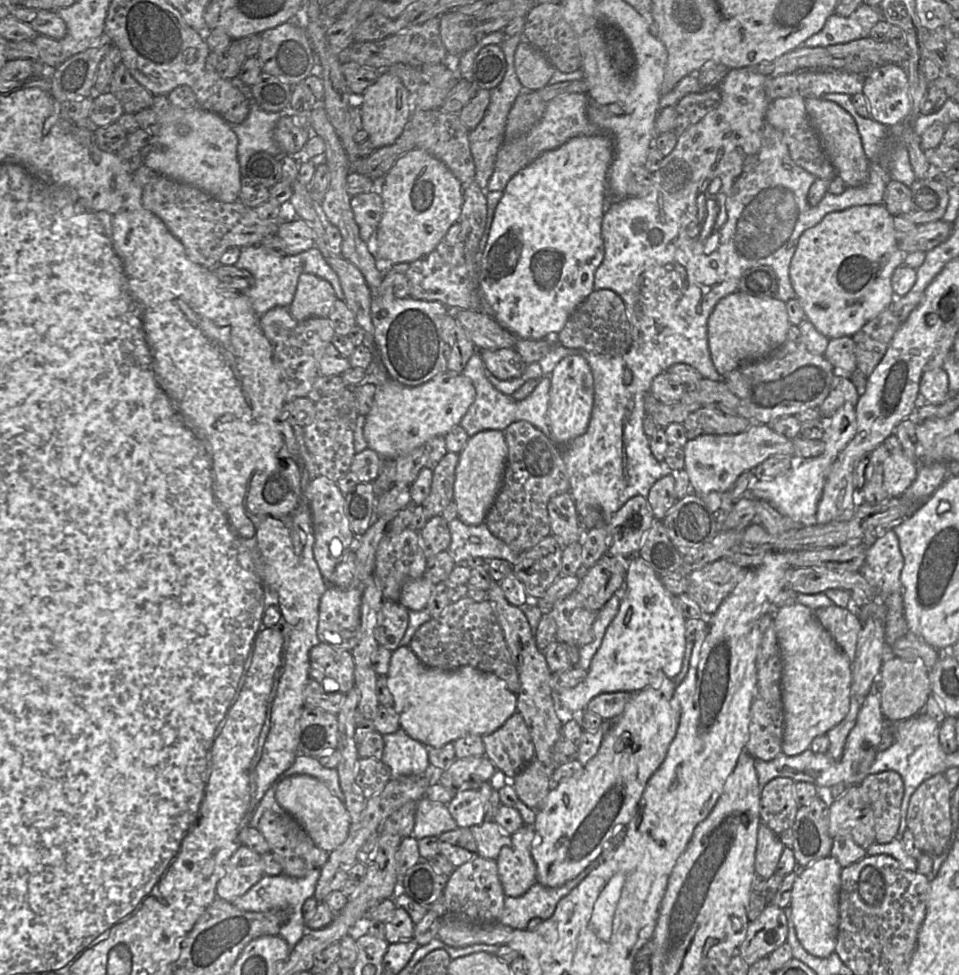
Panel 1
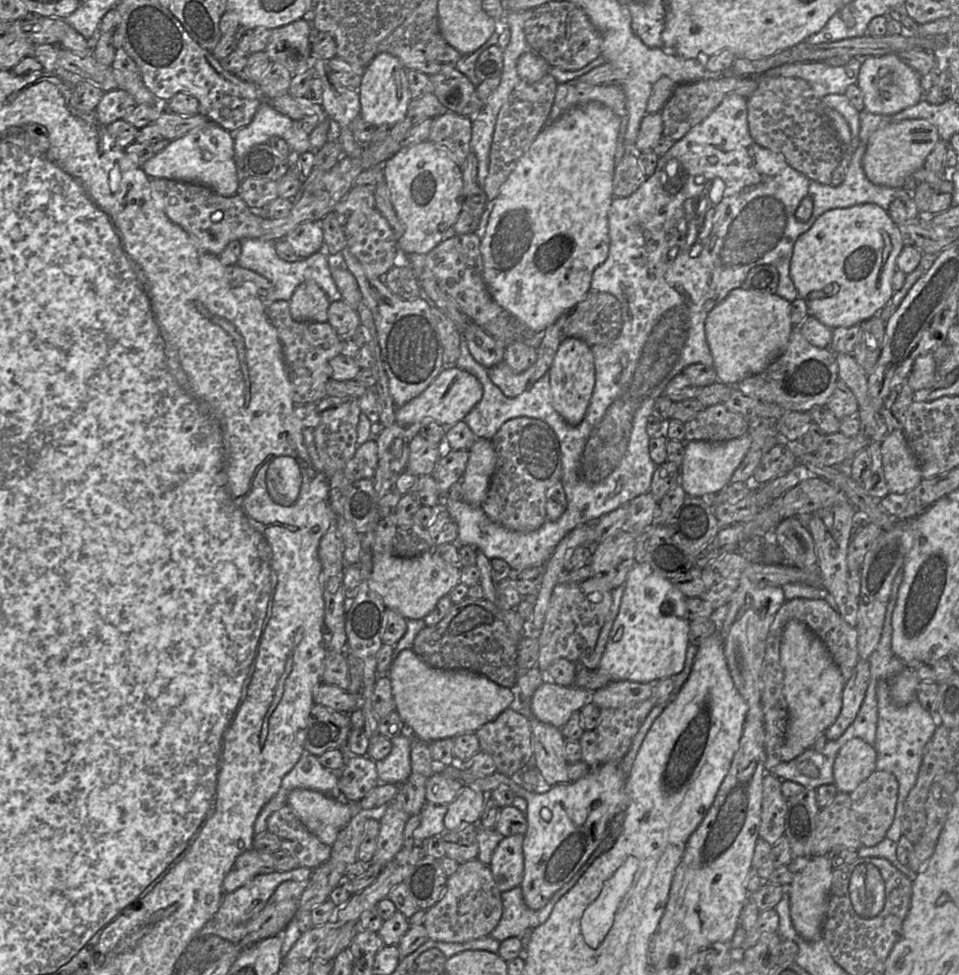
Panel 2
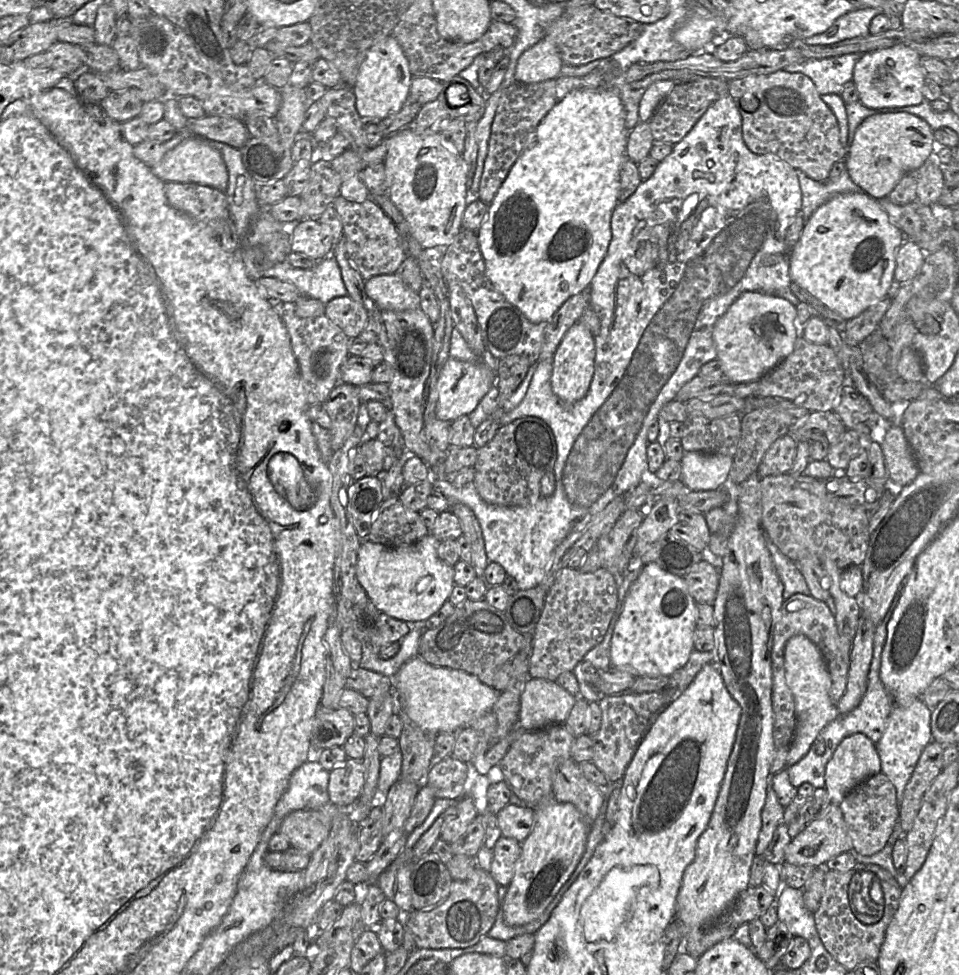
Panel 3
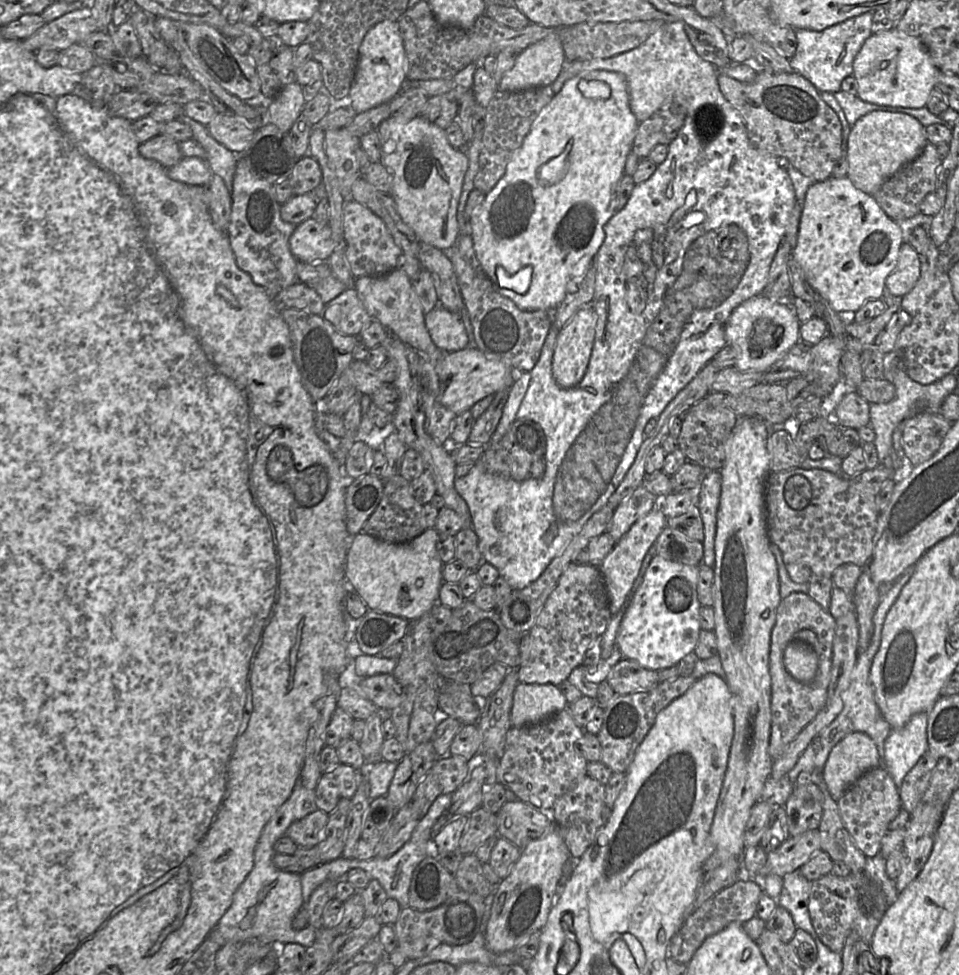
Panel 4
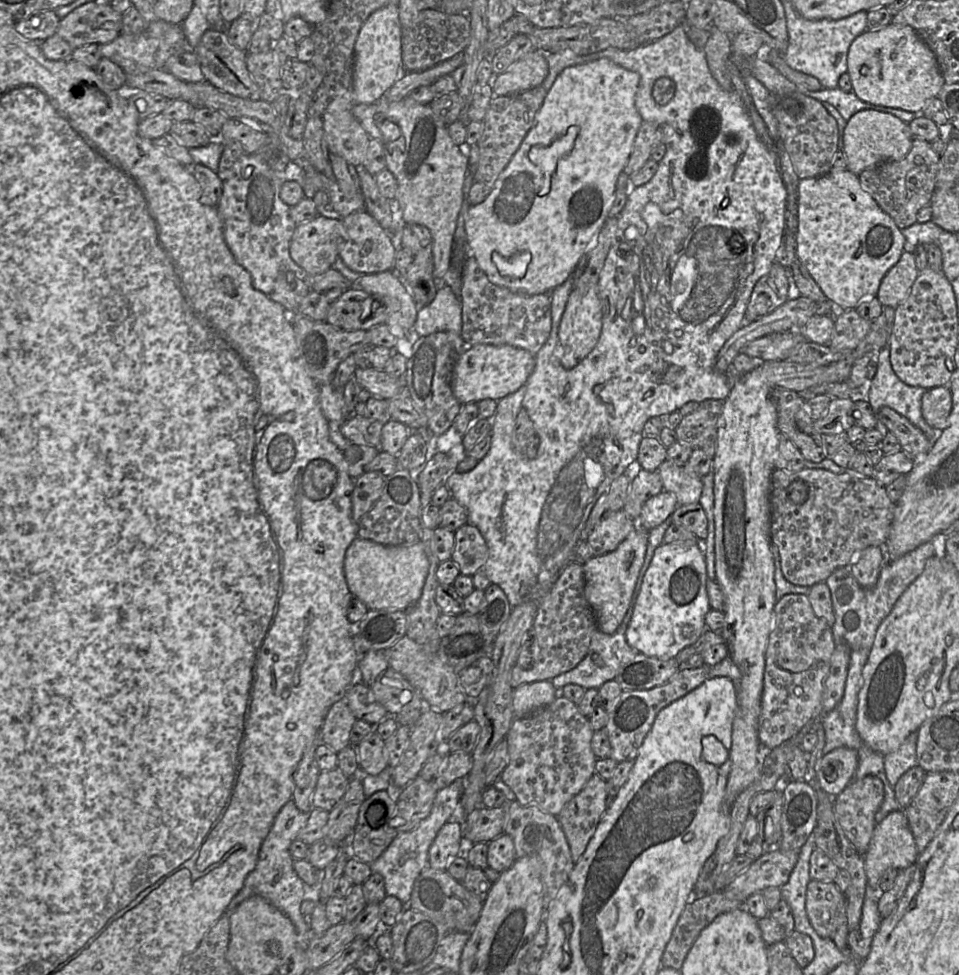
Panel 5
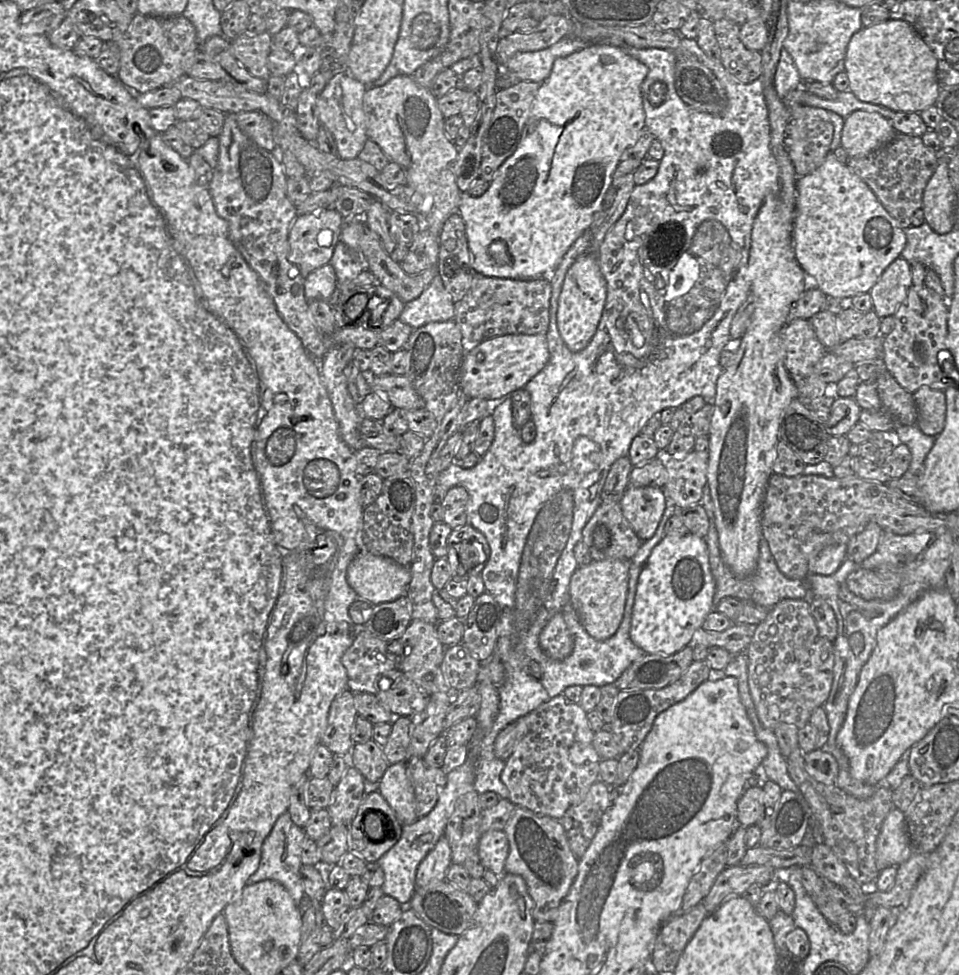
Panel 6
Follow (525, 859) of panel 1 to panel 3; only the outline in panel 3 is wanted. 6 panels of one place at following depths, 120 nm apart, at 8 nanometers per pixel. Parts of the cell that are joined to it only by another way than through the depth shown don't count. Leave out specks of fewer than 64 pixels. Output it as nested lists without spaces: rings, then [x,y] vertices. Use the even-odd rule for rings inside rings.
[[[501,835],[493,847],[490,874],[498,885],[508,886],[514,874],[514,865],[521,854],[521,844]]]

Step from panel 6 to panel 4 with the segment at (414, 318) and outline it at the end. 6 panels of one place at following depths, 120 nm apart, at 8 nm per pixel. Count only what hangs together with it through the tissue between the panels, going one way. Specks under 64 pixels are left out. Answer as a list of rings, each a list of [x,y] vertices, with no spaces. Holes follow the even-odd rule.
[[[437,305],[424,316],[433,343],[442,351],[455,352],[469,346],[465,326],[458,314]]]

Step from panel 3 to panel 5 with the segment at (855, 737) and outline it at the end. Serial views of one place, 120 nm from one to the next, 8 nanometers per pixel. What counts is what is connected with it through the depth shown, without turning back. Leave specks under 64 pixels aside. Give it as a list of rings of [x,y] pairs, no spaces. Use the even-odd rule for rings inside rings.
[[[839,747],[824,754],[816,762],[816,778],[827,794],[837,796],[854,780],[857,767],[857,751]]]

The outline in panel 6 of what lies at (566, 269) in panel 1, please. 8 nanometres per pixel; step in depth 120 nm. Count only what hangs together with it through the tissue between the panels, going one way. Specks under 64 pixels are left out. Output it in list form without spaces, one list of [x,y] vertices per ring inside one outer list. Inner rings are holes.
[[[593,42],[580,51],[554,61],[549,77],[539,87],[516,151],[500,166],[488,190],[482,196],[473,197],[468,192],[460,193],[457,211],[465,222],[470,264],[476,272],[487,277],[509,279],[543,278],[554,272],[572,244],[589,229],[593,215],[602,209],[605,194],[612,185],[613,174],[623,152],[635,145],[646,127],[642,83],[648,71],[644,63],[627,54],[622,48],[604,42]]]

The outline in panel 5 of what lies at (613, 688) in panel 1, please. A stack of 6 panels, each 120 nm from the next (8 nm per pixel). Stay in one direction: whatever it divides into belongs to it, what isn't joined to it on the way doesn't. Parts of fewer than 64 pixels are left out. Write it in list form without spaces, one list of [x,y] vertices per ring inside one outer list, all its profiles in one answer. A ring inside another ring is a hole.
[[[702,542],[694,546],[665,543],[658,546],[643,578],[626,630],[628,645],[638,654],[668,660],[694,644],[707,629],[705,616],[711,610],[707,580]],[[550,680],[526,683],[513,690],[513,711],[515,718],[525,717],[552,703],[560,691]]]

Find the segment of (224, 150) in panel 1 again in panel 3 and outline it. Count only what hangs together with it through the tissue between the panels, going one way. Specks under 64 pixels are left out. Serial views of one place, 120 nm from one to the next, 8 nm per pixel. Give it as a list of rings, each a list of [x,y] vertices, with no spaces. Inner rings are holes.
[[[189,136],[169,150],[151,170],[164,182],[203,184],[222,192],[226,192],[228,187],[228,170],[221,153],[208,140],[197,136]]]

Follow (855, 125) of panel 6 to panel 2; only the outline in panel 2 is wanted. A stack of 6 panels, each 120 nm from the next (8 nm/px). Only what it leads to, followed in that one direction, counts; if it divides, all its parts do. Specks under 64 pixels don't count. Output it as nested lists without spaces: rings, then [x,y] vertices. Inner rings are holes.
[[[905,119],[874,131],[862,158],[866,177],[874,184],[902,188],[905,180],[923,167],[926,157],[940,139],[937,128],[925,119]]]

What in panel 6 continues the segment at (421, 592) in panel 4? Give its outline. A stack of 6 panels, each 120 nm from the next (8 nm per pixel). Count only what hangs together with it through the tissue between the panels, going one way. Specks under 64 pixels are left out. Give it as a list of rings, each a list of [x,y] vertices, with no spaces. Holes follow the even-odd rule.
[[[359,551],[348,565],[346,578],[358,597],[378,605],[407,595],[411,571],[388,557]]]

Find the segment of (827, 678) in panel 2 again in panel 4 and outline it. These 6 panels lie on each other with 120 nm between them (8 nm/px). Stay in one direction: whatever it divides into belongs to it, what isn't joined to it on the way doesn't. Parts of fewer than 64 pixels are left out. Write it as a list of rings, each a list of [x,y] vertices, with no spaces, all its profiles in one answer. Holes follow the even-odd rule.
[[[793,641],[784,651],[784,665],[790,675],[803,683],[810,683],[818,671],[818,655],[807,643]]]

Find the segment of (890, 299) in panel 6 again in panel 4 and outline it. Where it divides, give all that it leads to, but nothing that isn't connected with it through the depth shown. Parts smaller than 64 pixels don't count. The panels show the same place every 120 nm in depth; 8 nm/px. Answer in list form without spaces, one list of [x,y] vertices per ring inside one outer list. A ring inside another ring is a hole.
[[[909,242],[902,243],[897,264],[885,279],[885,288],[895,297],[902,297],[914,287],[919,275],[919,254]]]

